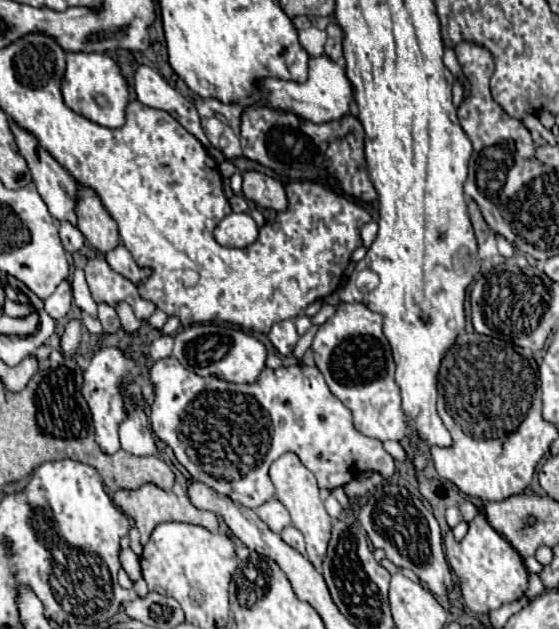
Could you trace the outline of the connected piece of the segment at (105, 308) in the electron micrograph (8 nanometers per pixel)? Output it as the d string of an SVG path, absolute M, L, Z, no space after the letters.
M98 303L98 319L100 319L104 331L108 331L108 333L116 333L120 329L120 319L112 305Z

